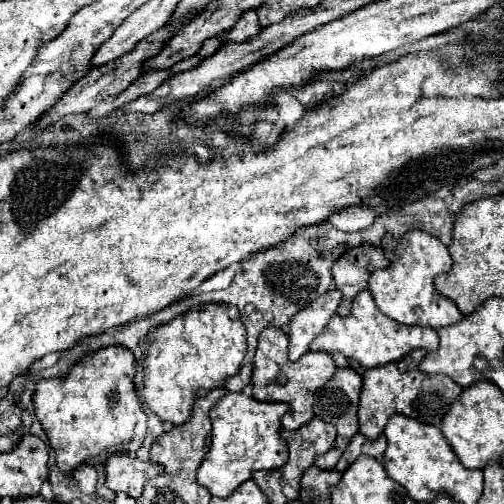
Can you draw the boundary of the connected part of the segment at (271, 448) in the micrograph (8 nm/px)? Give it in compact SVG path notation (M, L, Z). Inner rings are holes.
M226 393L210 409L212 447L206 453L198 483L214 497L228 497L256 469L280 469L288 461L288 445L280 437L280 417L288 411L284 403L260 403L244 393Z

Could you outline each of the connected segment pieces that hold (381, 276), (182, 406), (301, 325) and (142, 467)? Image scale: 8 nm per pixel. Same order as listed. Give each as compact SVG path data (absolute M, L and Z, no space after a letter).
M420 229L408 231L398 241L392 263L386 269L374 271L370 275L368 291L372 293L378 309L386 317L402 325L422 325L422 327L440 329L444 325L452 325L460 321L462 317L458 307L448 297L438 293L434 287L434 277L450 271L450 267L452 267L452 257L448 253L448 247L440 239Z
M224 303L194 307L146 335L142 365L136 373L136 389L146 407L162 421L182 425L188 421L196 397L224 387L224 379L240 371L244 353L246 333L236 307Z
M330 289L290 319L290 331L288 331L290 361L298 361L308 351L308 345L326 327L328 319L336 313L340 301L342 301L342 293L338 289Z
M114 453L106 461L106 485L116 493L126 493L134 499L142 495L144 483L162 473L162 465L140 461L126 453Z

